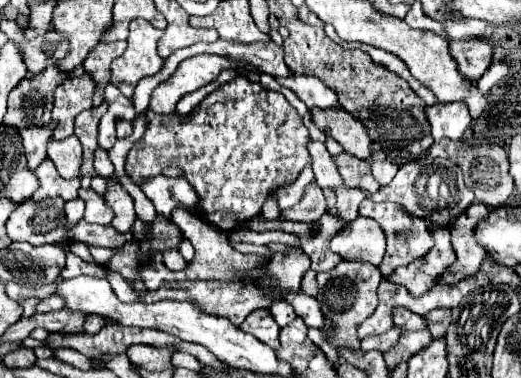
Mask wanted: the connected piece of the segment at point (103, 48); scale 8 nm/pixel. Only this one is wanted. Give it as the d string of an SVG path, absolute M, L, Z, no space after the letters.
M116 41L116 43L100 43L90 51L90 55L84 61L86 73L96 81L96 91L94 91L94 105L104 101L104 87L110 81L110 63L120 57L126 51L126 41Z

